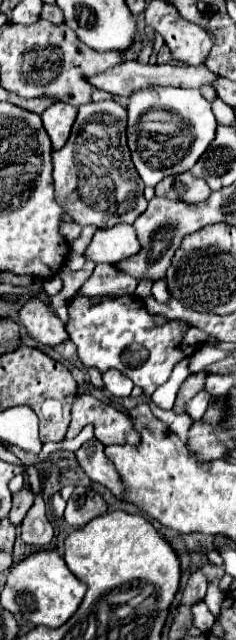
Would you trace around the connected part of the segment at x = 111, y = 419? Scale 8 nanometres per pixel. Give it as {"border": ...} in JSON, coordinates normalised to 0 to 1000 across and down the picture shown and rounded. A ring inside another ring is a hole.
{"border":[[[347,616],[322,622],[305,634],[305,659],[280,675],[280,684],[314,684],[339,678],[356,666],[398,666],[398,684],[441,697],[466,694],[593,694],[593,678],[559,666],[559,653],[542,647],[508,647],[492,638],[449,634],[381,616]]]}

